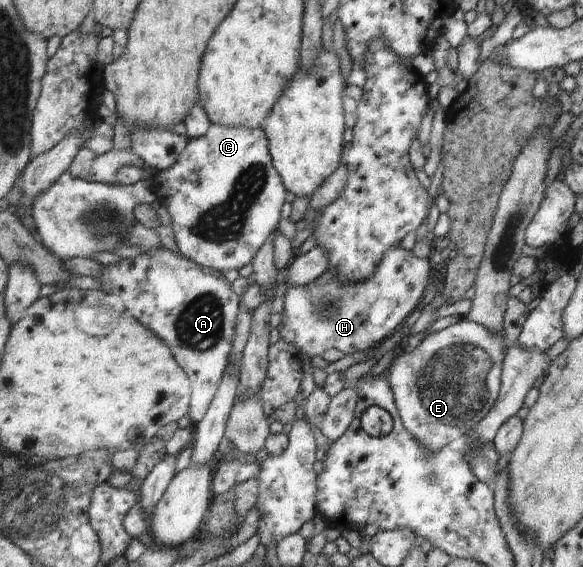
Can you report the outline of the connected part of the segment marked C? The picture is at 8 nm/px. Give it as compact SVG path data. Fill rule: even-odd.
M210 124L206 135L189 139L180 157L167 170L157 171L150 179L157 201L171 215L174 235L180 253L187 260L206 270L224 272L242 269L253 260L282 219L280 208L284 205L284 187L280 174L274 169L265 131L244 126L226 127Z

